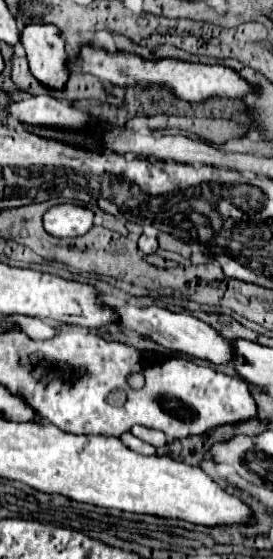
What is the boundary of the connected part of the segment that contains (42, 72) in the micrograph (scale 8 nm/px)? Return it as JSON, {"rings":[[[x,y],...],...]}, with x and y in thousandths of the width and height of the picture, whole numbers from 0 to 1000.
{"rings":[[[99,43],[70,64],[99,93],[114,132],[187,157],[231,157],[245,147],[238,111],[253,100],[209,50],[194,43]]]}

